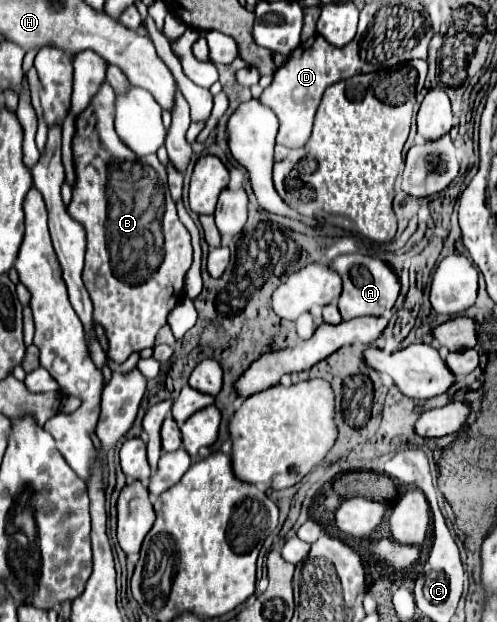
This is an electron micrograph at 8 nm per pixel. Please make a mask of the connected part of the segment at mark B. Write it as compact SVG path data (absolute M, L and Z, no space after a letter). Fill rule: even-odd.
M105 83L99 89L99 93L91 99L89 107L95 109L97 129L79 131L73 137L77 183L67 211L75 221L81 221L87 233L83 285L93 301L93 321L103 327L105 337L109 341L107 359L113 363L117 361L123 363L133 351L153 347L157 331L167 323L169 311L177 305L183 293L183 277L191 267L193 249L191 249L191 235L179 221L175 203L169 195L165 165L157 159L157 155L137 157L117 137L113 129L115 95L109 83Z

